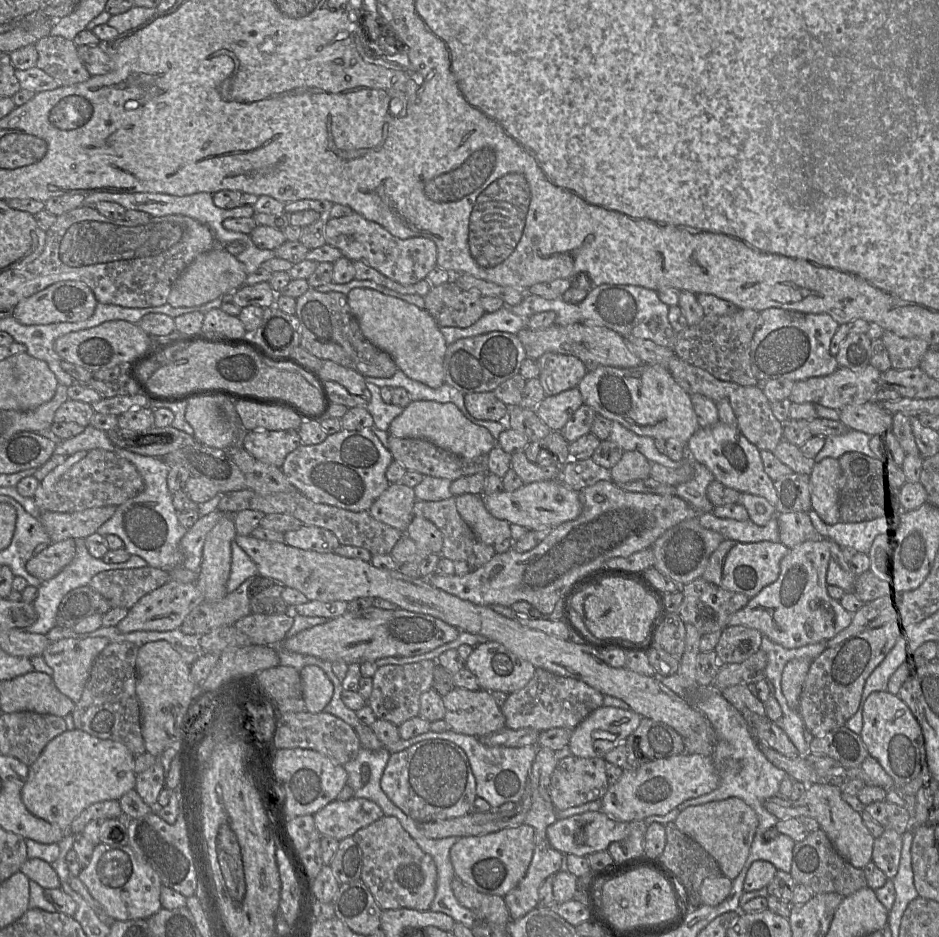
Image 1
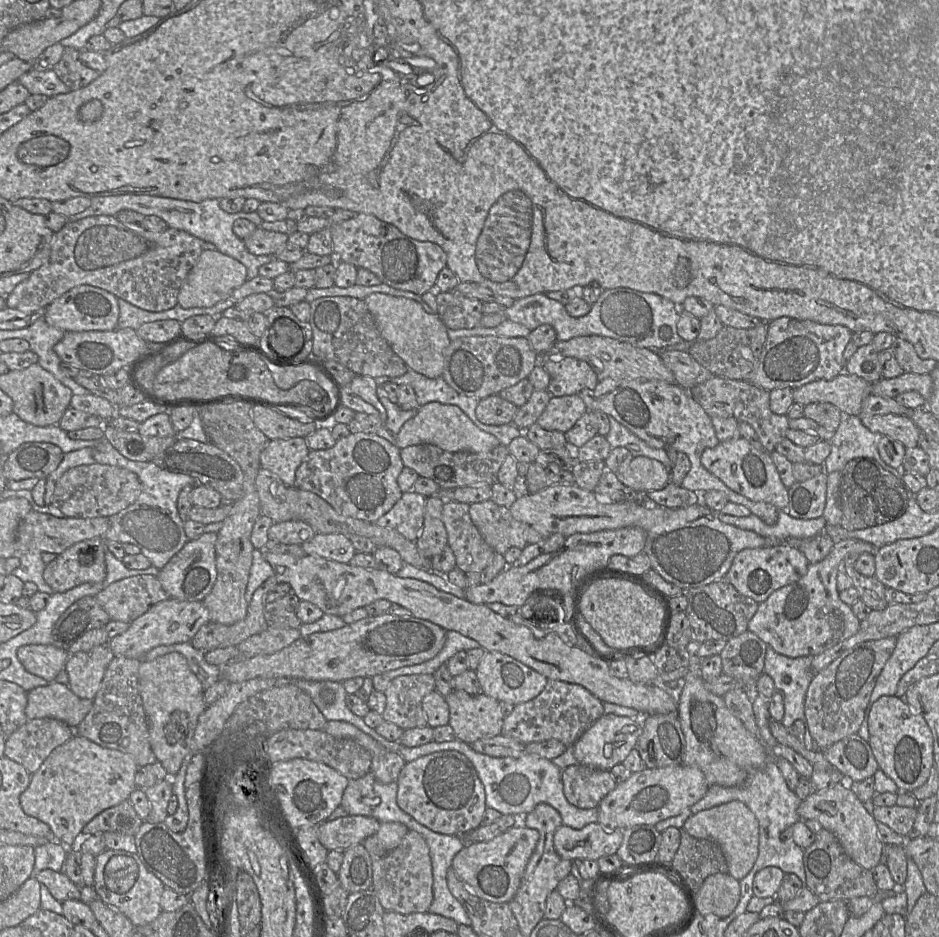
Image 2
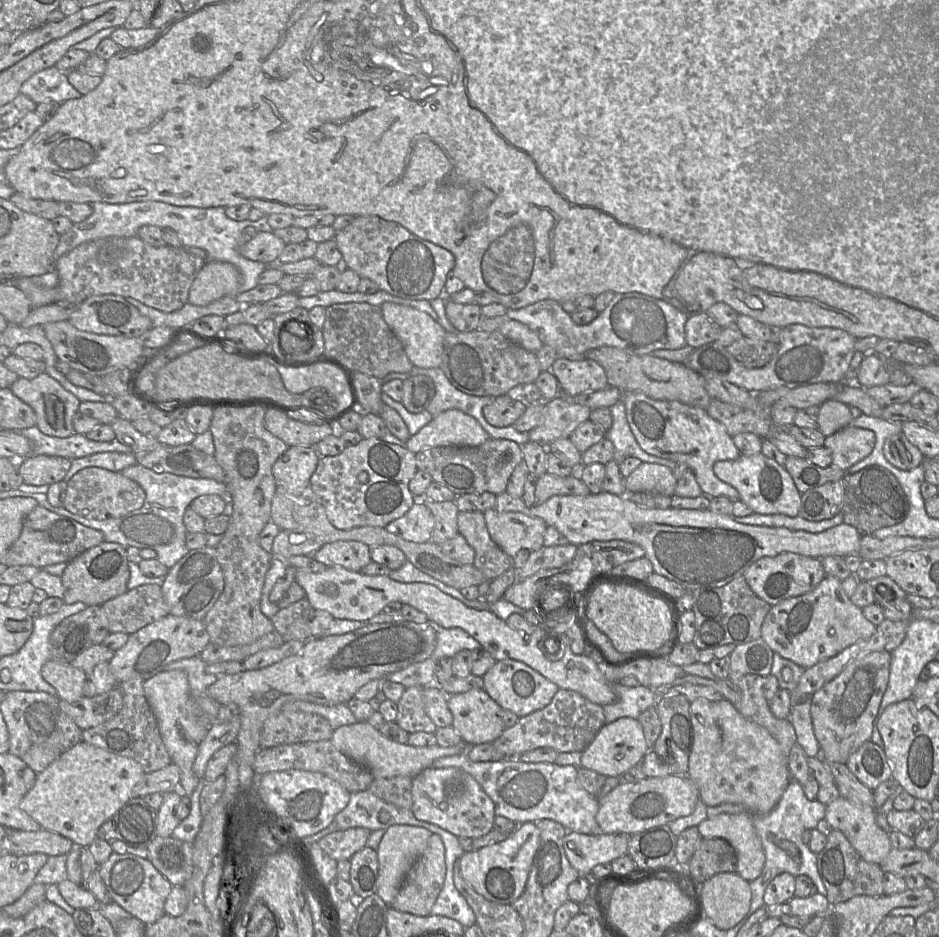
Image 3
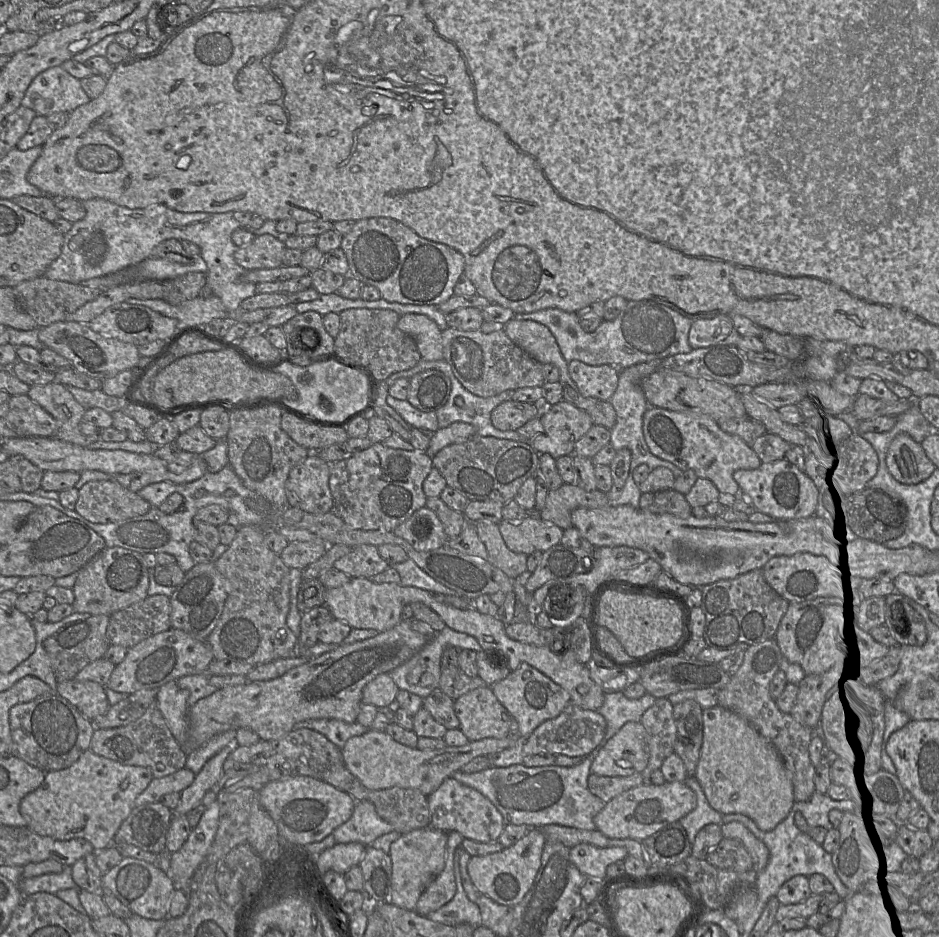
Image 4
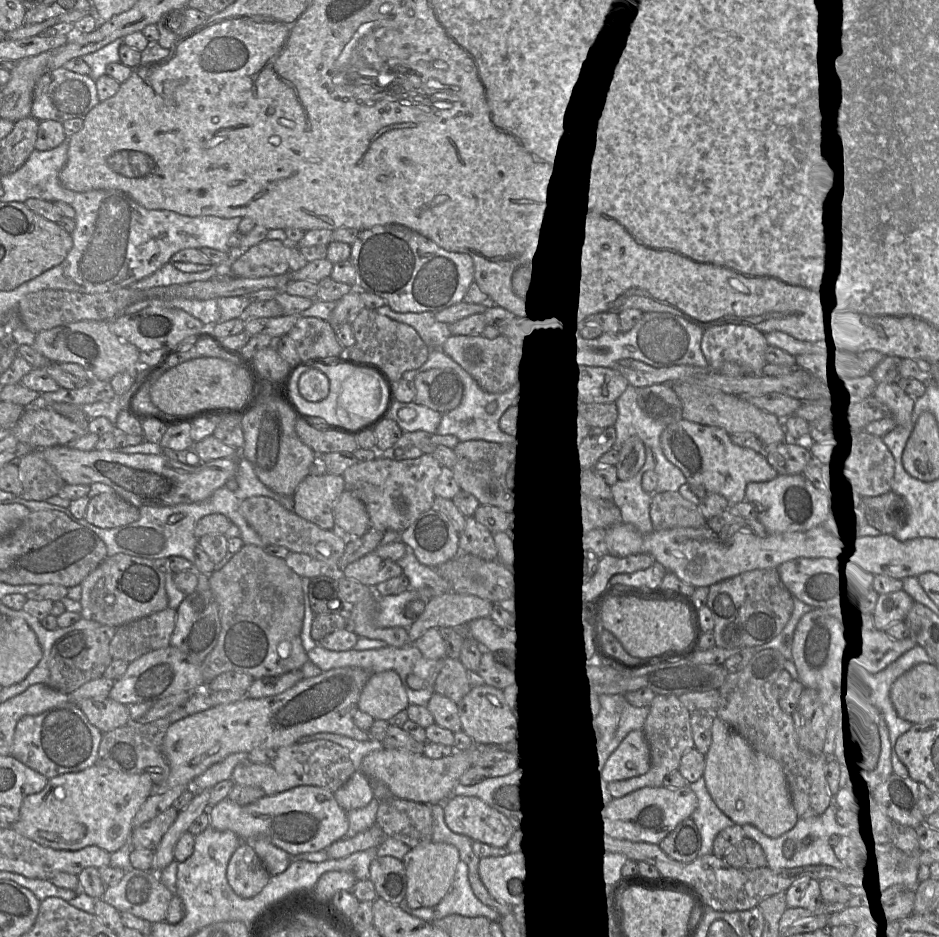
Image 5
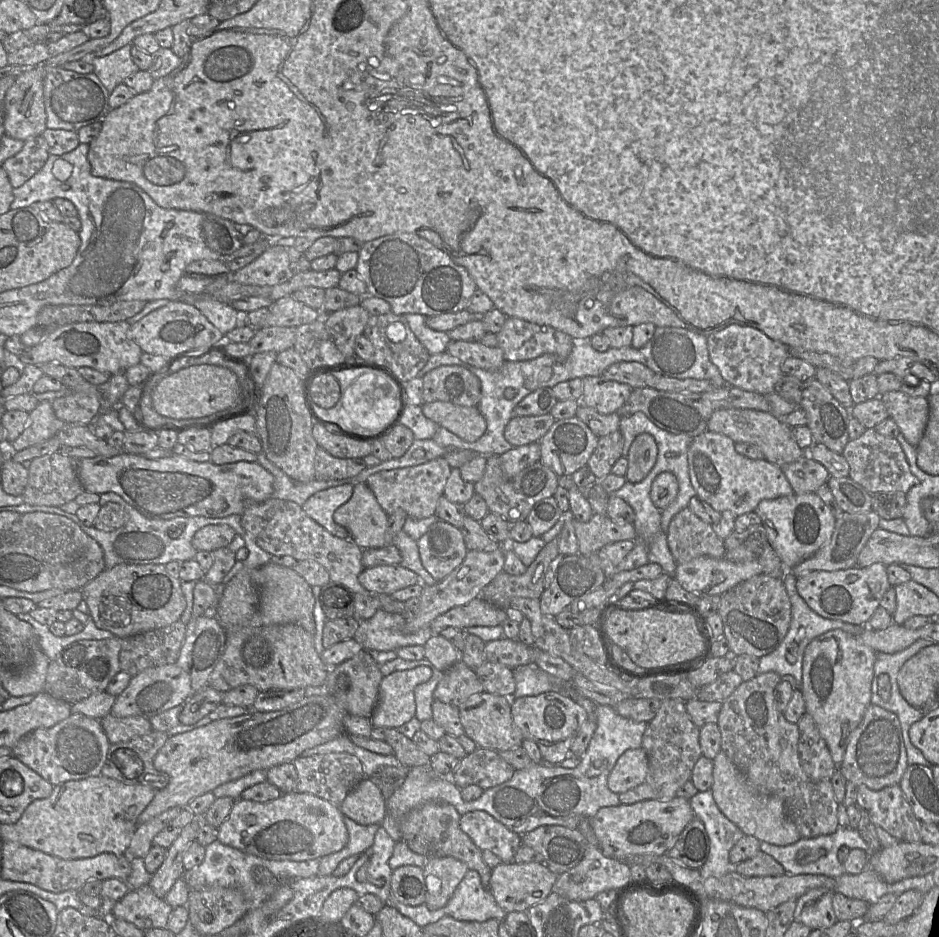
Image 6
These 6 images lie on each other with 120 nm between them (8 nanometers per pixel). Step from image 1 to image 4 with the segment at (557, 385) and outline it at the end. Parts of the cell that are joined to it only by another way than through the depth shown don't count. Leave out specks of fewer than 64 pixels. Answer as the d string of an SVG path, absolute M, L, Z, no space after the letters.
M573 360L568 362L568 371L579 393L585 398L609 401L615 393L620 370L608 366L590 366Z

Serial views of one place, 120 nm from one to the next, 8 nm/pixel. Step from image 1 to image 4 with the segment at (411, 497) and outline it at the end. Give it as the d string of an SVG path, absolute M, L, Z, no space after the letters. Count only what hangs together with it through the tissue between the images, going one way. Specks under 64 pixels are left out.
M422 507L393 529L392 533L405 539L418 551L430 551L447 544L442 522L429 508Z

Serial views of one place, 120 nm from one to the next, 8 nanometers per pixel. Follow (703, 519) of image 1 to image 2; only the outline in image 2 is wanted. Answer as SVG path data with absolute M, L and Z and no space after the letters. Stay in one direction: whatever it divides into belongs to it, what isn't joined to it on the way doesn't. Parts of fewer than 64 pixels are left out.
M778 510L777 520L773 525L767 525L753 514L737 517L718 513L718 518L725 524L753 531L771 541L790 541L780 543L794 543L812 538L822 533L827 525L823 516L815 519L800 519L790 516L784 510Z

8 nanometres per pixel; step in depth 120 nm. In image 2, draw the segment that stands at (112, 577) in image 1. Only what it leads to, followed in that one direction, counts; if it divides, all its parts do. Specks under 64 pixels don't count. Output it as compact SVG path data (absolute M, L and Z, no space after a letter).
M145 574L112 582L95 596L110 620L129 625L154 604L169 598L158 577Z

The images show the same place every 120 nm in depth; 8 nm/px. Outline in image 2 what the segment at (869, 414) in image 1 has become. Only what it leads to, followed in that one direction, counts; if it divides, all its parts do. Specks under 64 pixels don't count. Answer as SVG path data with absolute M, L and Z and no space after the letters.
M861 413L858 416L871 432L898 440L906 448L918 446L918 439L922 432L909 417L900 414L871 416Z

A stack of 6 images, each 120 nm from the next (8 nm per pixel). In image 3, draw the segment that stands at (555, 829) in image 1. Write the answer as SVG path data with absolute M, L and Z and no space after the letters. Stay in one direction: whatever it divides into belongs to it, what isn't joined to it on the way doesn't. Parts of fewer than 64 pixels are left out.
M568 831L563 839L567 859L580 875L591 874L592 869L601 863L627 855L629 836L625 834L586 835Z

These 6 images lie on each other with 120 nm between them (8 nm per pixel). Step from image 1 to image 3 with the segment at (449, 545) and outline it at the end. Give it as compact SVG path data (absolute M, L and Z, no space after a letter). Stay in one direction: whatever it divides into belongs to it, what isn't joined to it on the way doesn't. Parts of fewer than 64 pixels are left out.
M459 511L457 525L458 533L475 551L473 565L488 580L493 580L513 568L513 558L491 539L482 512Z

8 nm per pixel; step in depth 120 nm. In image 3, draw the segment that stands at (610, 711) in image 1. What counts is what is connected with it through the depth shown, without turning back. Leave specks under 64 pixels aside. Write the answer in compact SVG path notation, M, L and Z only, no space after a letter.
M623 717L602 726L594 740L582 752L581 765L605 776L618 777L638 765L647 752L648 745L641 724L637 719Z

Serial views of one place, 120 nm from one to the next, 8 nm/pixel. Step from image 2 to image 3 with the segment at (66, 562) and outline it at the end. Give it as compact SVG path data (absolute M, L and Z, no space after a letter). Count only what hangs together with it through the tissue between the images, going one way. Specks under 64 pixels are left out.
M103 541L66 564L61 582L65 587L63 602L74 604L82 602L86 606L101 606L106 601L127 591L130 577L129 560L122 545Z

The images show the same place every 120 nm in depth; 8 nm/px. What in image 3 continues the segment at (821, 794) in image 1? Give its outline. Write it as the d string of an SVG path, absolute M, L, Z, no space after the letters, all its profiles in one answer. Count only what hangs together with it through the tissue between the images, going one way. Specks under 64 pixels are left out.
M839 796L826 805L824 818L847 837L865 861L880 864L892 846L888 834L877 824L877 812L875 807L856 805Z

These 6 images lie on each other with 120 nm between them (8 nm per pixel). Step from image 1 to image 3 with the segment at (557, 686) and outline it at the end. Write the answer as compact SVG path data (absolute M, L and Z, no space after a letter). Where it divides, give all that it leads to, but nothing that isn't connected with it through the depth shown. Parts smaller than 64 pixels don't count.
M559 689L546 707L519 718L514 726L505 728L492 743L504 758L519 758L523 753L540 747L550 747L559 753L583 752L604 724L602 706L592 703L577 692Z

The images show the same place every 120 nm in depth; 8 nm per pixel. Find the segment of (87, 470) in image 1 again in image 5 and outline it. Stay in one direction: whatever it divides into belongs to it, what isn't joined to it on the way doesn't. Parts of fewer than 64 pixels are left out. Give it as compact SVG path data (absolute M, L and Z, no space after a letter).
M116 492L101 493L91 497L85 519L99 528L116 528L139 519L139 508Z

